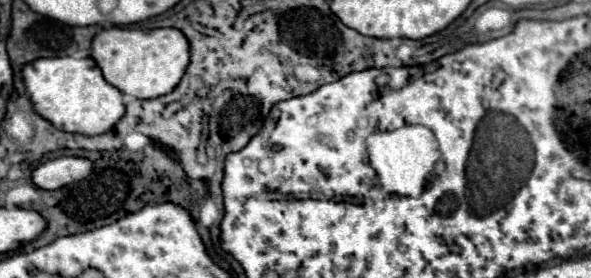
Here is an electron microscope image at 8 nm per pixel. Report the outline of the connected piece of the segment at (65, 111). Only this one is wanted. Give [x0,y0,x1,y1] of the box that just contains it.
[22,57,124,135]

